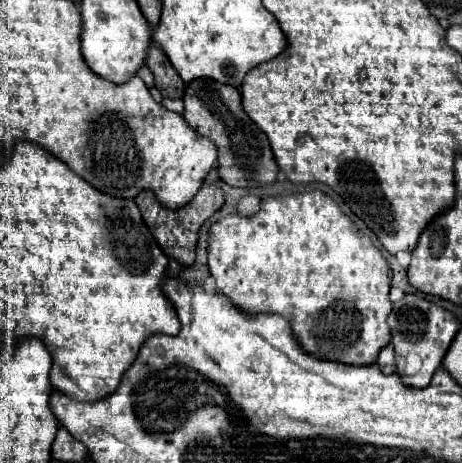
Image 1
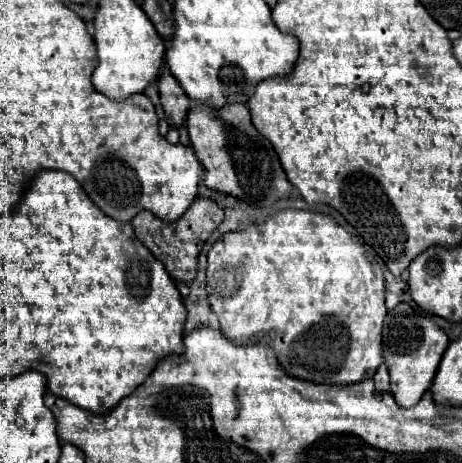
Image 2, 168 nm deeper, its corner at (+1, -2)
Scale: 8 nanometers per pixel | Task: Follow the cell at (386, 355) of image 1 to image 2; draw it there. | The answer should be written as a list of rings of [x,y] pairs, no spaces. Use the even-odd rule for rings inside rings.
[[[382,364],[382,366],[376,370],[376,374],[374,374],[374,388],[376,388],[376,392],[378,392],[378,390],[380,390],[380,392],[386,392],[388,386],[390,386],[388,368]]]

